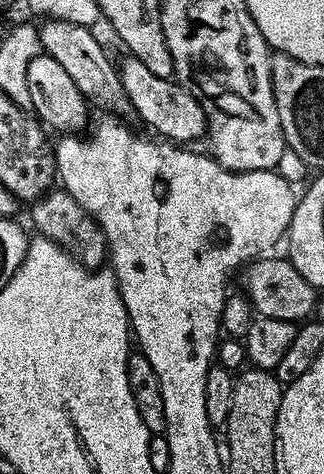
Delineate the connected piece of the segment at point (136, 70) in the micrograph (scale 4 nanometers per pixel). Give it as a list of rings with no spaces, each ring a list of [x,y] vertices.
[[[128,56],[126,60],[119,69],[119,78],[127,96],[127,105],[135,108],[136,115],[152,129],[152,134],[172,143],[191,143],[187,141],[195,141],[206,134],[207,116],[203,105],[188,89],[174,80],[153,75],[153,71],[136,57]]]

